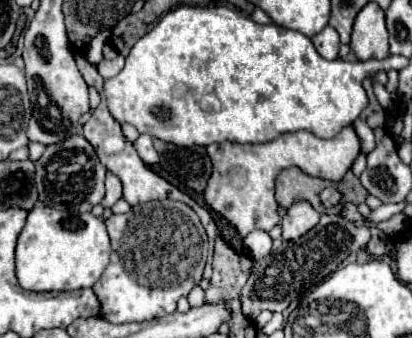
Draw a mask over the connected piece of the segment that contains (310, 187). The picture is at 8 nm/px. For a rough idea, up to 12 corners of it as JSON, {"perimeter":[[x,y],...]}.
{"perimeter":[[289,167],[277,177],[277,203],[291,207],[305,199],[319,213],[319,193],[337,183]]}

